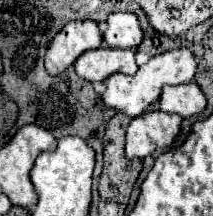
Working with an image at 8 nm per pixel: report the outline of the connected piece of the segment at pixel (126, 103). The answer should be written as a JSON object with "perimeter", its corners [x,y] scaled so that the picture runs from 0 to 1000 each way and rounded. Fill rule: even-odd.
{"perimeter":[[[826,222],[826,231],[789,231],[770,250],[742,250],[723,269],[704,269],[676,306],[648,315],[648,333],[629,352],[592,352],[592,343],[526,343],[488,389],[498,389],[498,426],[479,435],[498,491],[573,509],[582,528],[601,528],[610,546],[667,528],[714,472],[732,472],[751,454],[761,398],[770,389],[883,389],[901,380],[920,343],[920,269],[901,250],[901,231],[883,222]]]}

